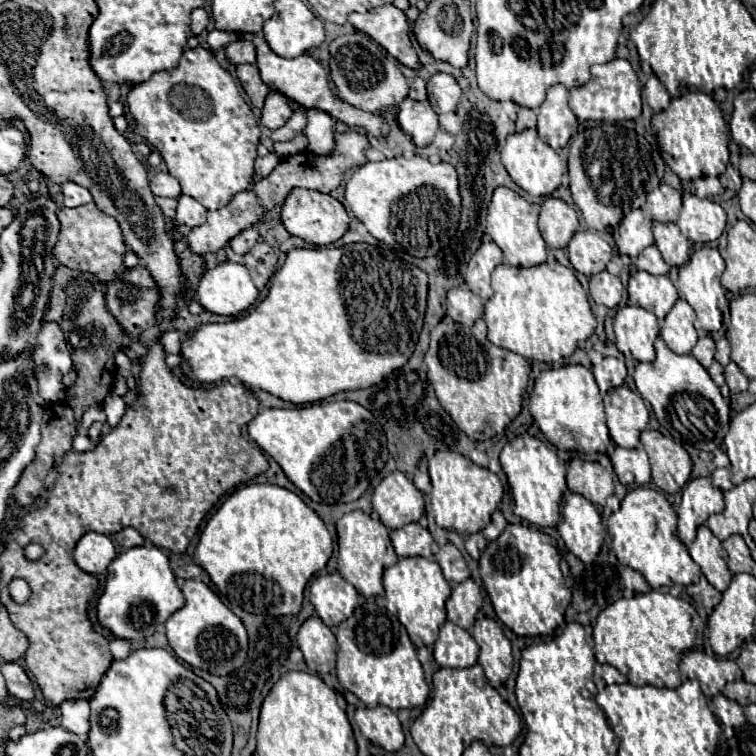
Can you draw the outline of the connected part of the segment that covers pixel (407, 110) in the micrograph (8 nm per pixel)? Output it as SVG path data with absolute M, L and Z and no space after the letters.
M404 99L398 105L398 125L404 133L408 133L414 141L414 145L424 147L434 141L434 135L438 131L438 115L430 107L428 101L414 101Z

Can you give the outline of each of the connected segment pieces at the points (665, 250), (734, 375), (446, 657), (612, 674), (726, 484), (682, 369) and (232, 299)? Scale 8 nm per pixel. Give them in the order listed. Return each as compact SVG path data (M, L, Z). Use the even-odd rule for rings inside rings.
M654 223L652 233L656 239L656 247L660 249L664 261L672 267L680 267L688 261L692 243L680 233L674 223Z
M728 363L726 369L724 369L724 377L726 377L726 383L730 387L732 393L744 393L748 389L748 379L746 375L740 371L740 367L736 363Z
M446 621L440 629L438 641L434 643L434 659L440 667L472 667L478 661L478 645L468 631Z
M597 663L594 668L594 682L603 681L606 683L624 683L626 677L620 675L614 667L607 664Z
M716 469L716 471L712 473L712 485L714 485L716 489L720 489L720 491L732 489L734 485L730 483L730 471L728 471L728 469Z
M658 337L656 359L654 363L638 363L634 381L642 399L648 401L654 409L660 425L672 435L672 439L680 443L690 443L700 451L714 451L722 445L724 435L728 433L730 423L730 407L720 395L718 385L710 379L708 371L692 357L692 355L676 355L668 349L668 345ZM694 399L710 399L712 405L700 405L702 401Z
M226 261L202 275L194 297L206 311L230 317L252 307L258 299L258 289L244 265Z

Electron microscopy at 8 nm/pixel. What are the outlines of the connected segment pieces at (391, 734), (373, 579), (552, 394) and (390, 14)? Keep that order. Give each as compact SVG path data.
M374 707L356 709L354 715L356 725L360 727L362 735L372 741L374 745L386 749L386 751L398 751L404 745L404 733L402 725L396 717L396 713L388 707Z
M352 511L346 513L336 523L336 531L338 531L338 551L340 551L338 573L342 575L342 579L354 585L354 589L364 597L384 595L382 573L386 567L398 561L398 555L394 553L394 547L388 537L388 529L380 521L374 521L370 515L362 511Z
M566 365L560 369L548 369L540 373L536 379L534 391L530 393L528 401L530 415L538 423L544 437L558 449L564 447L562 437L564 433L576 435L576 451L580 453L606 453L610 435L606 427L606 413L604 413L604 399L598 391L596 379L590 369L582 365Z
M384 5L366 13L352 13L348 21L362 33L368 33L376 43L380 43L392 57L402 65L418 69L420 61L410 43L410 25L398 7Z

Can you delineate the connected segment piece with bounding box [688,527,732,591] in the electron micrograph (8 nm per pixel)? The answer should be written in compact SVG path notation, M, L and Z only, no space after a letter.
M700 527L698 537L694 539L692 547L688 547L688 553L718 591L724 591L730 585L732 573L726 565L726 551L708 527Z

